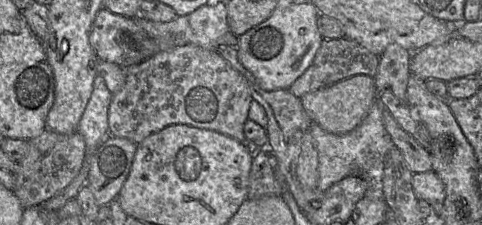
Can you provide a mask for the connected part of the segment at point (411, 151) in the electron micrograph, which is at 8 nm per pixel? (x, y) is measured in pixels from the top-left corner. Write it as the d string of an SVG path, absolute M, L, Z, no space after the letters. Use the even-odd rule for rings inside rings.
M387 109L383 111L383 122L395 146L402 152L409 169L414 174L432 171L430 153L397 123Z

